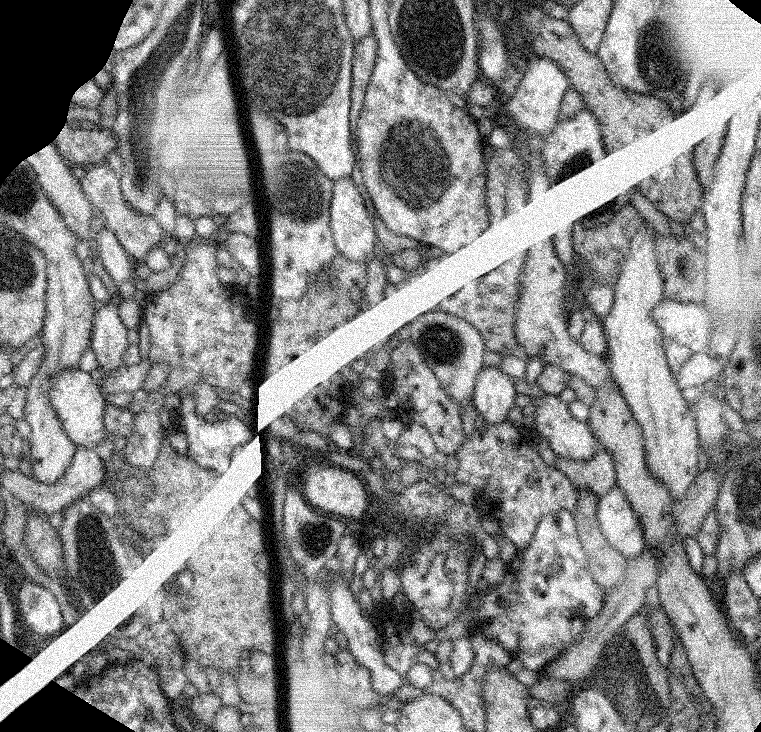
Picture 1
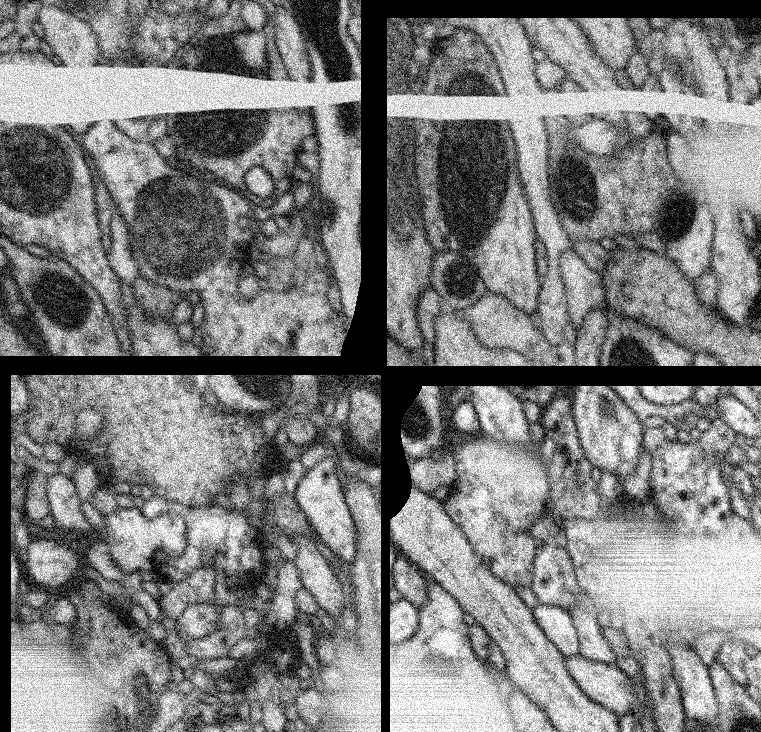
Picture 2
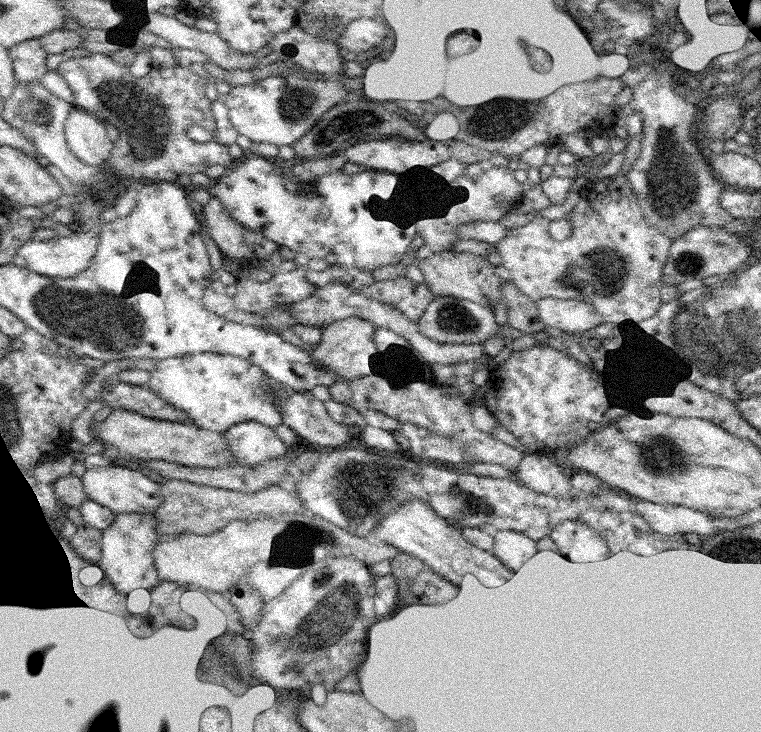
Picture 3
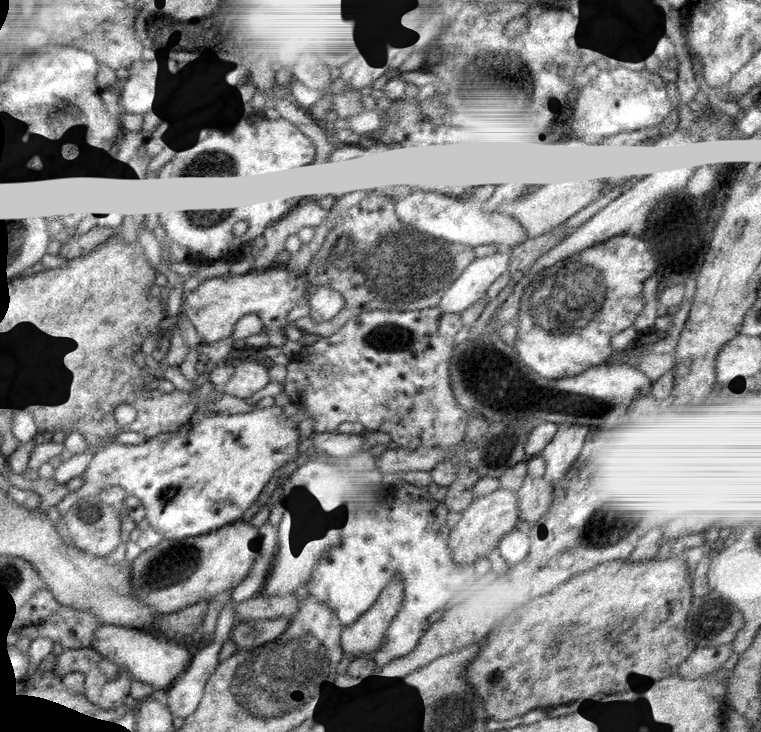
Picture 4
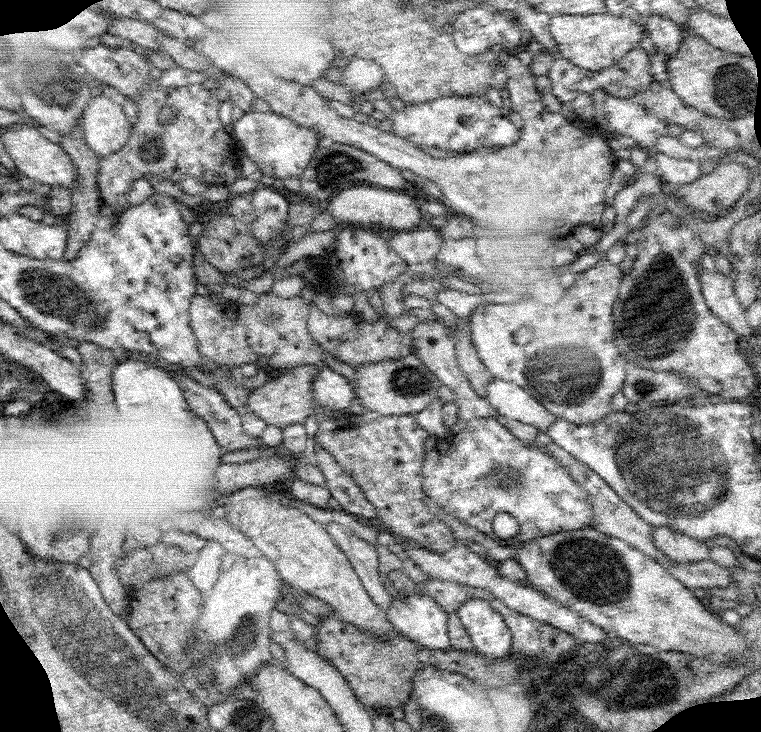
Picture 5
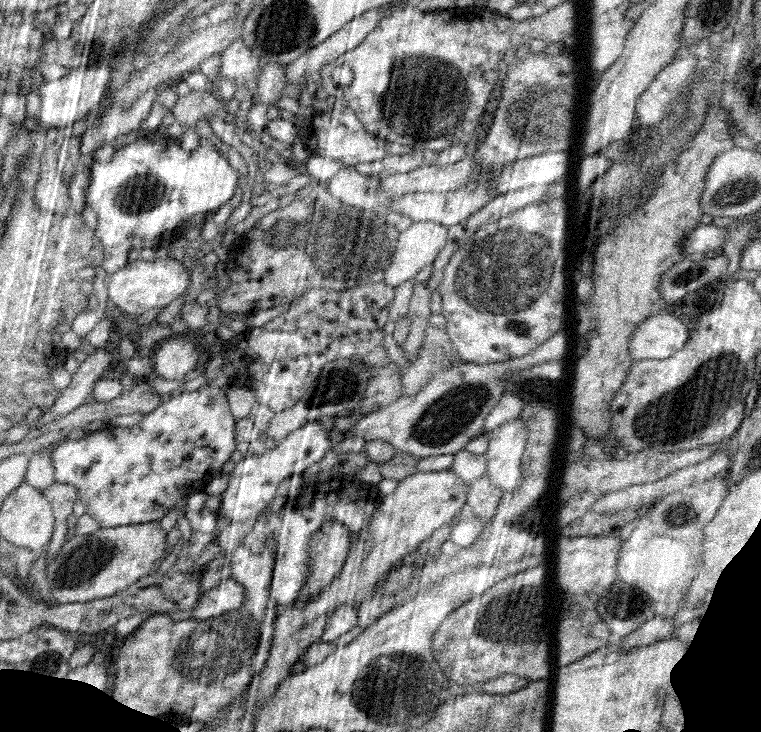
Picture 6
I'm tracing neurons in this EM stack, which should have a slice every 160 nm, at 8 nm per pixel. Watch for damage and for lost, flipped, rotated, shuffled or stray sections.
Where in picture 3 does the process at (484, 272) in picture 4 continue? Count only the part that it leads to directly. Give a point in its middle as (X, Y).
(575, 317)

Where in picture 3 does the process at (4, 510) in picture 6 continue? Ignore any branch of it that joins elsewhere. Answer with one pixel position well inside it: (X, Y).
(85, 133)

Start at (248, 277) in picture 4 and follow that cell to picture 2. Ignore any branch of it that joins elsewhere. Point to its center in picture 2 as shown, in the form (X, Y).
(134, 540)

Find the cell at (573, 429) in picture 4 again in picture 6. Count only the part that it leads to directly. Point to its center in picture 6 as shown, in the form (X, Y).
(506, 443)

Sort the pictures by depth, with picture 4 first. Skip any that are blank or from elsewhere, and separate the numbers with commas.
4, 6, 2, 1, 5, 3

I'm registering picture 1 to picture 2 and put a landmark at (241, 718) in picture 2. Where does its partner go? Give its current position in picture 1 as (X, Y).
(233, 270)

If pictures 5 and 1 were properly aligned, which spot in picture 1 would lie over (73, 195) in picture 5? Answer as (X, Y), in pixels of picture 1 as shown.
(519, 708)

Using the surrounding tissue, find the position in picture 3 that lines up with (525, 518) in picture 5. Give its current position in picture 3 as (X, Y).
(589, 421)

